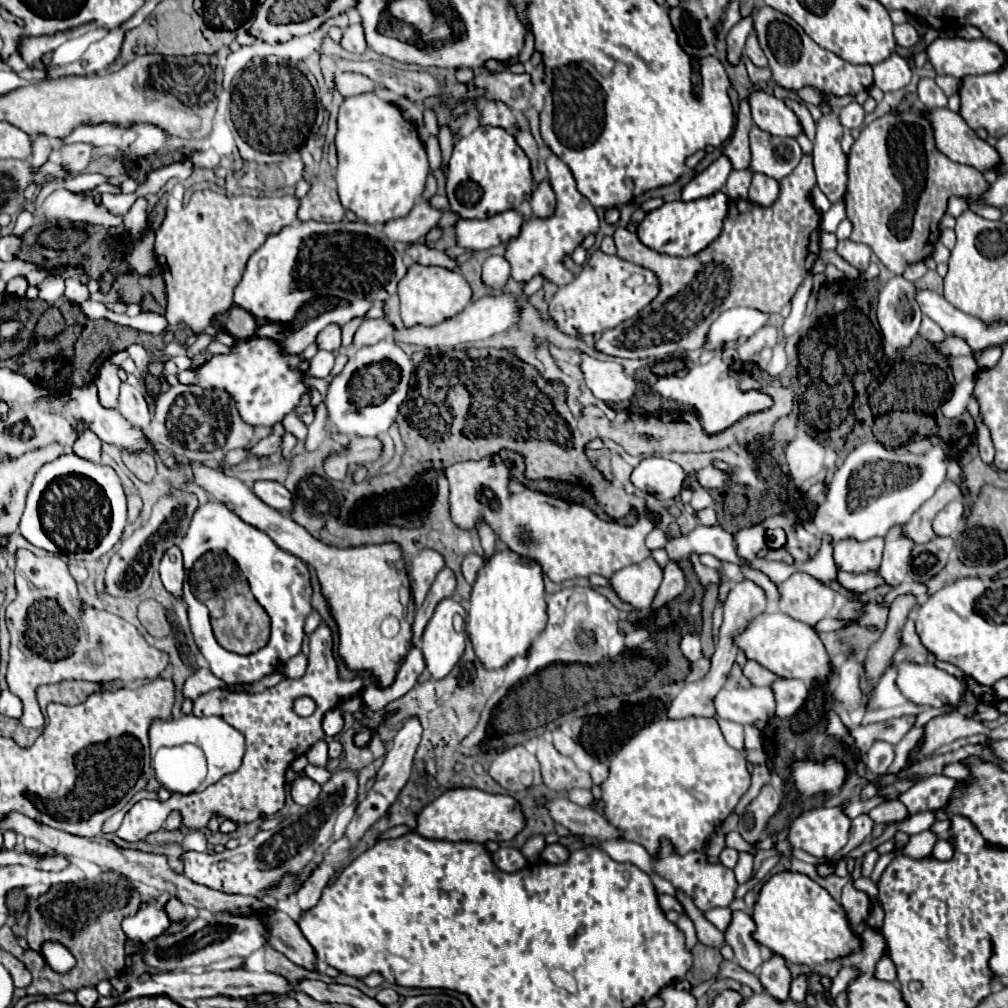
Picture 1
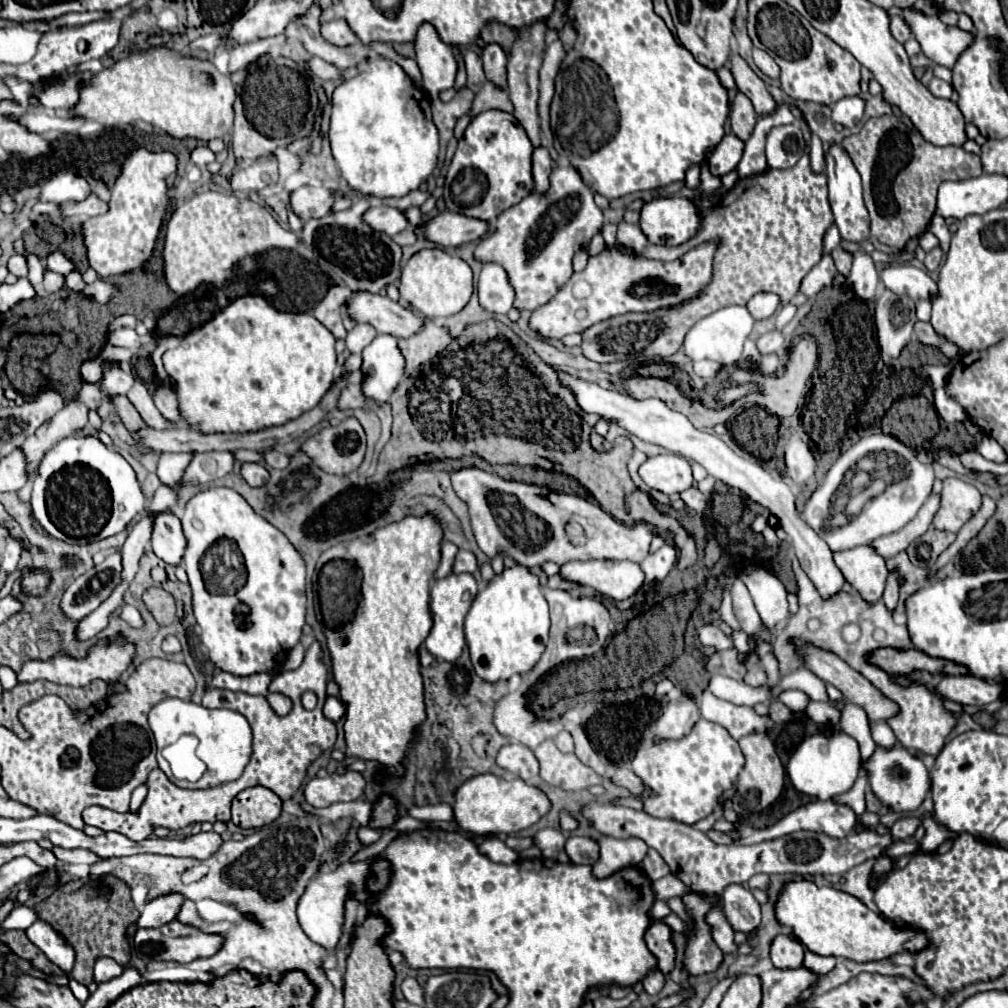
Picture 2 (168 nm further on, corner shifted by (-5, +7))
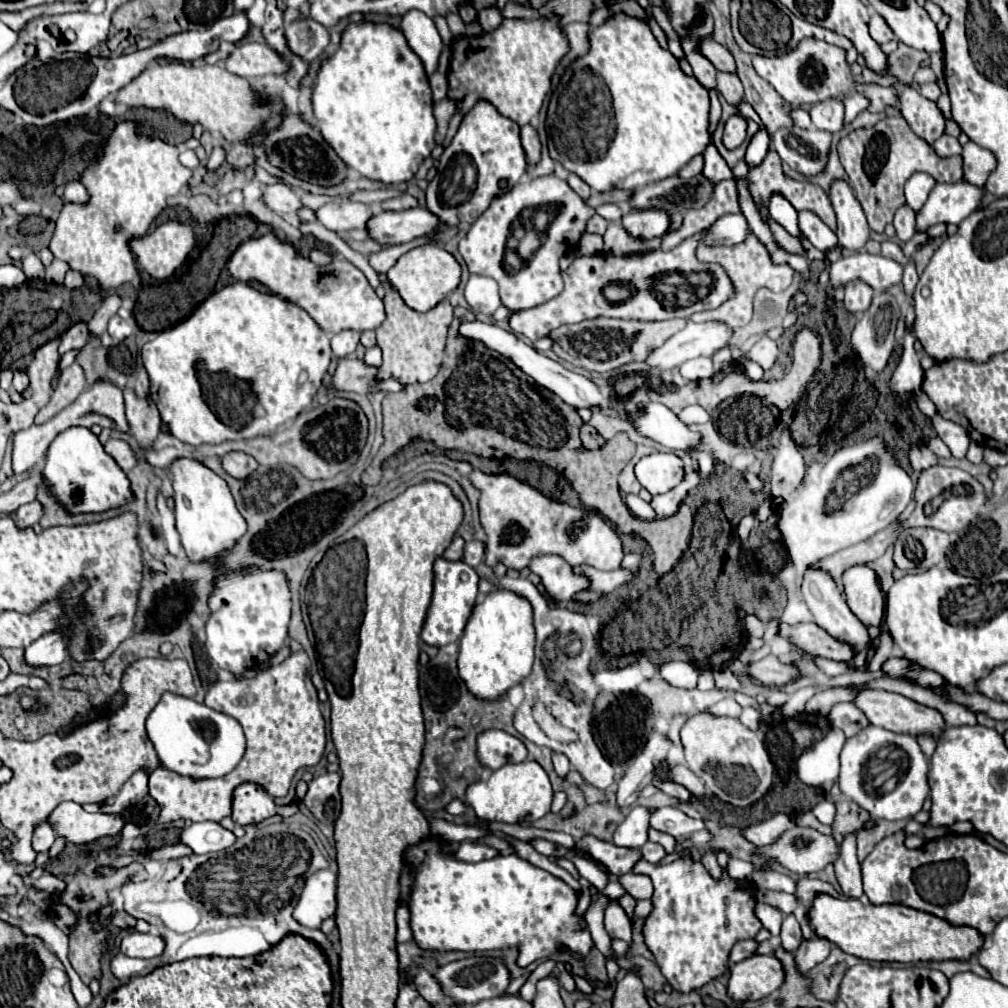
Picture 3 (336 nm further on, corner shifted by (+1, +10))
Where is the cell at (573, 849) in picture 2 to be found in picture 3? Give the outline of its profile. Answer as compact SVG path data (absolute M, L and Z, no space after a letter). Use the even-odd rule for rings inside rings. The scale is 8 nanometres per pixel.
M585 836L581 840L577 840L577 846L585 852L589 852L595 860L603 862L613 874L621 876L633 870L633 866L643 860L641 848L623 848L623 846L615 846L609 842L601 842L593 836Z

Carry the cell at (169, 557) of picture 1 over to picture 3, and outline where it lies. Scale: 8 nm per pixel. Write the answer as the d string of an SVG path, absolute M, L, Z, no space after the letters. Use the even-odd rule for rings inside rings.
M71 426L61 432L49 452L43 470L45 486L59 498L59 502L71 512L103 512L107 508L117 508L133 498L129 480L117 462L103 450L99 438L83 426Z

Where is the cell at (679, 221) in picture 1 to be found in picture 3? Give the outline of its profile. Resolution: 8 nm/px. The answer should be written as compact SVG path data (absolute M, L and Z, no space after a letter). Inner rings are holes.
M631 210L623 216L623 228L633 238L653 240L667 232L669 216L663 210Z

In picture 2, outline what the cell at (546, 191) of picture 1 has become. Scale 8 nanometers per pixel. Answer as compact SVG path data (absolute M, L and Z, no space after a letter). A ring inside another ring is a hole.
M539 147L533 151L533 179L535 179L535 191L545 193L549 189L549 175L551 175L551 157L547 149Z

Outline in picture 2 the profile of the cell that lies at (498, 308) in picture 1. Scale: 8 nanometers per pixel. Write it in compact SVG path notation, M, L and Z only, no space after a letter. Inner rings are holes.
M353 293L347 301L345 313L357 323L369 321L379 333L387 333L397 339L409 339L427 325L427 319L421 313L391 301L387 295Z

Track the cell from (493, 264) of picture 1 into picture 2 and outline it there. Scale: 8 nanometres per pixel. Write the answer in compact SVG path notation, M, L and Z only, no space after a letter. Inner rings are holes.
M487 261L479 277L479 303L491 313L509 313L515 301L515 289L509 283L507 271L493 261Z

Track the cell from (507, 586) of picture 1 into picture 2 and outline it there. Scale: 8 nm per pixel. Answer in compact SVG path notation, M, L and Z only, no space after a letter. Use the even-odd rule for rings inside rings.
M523 565L505 567L485 589L477 593L465 617L465 639L475 673L485 681L509 679L513 673L527 673L541 657L549 633L549 605L543 597L539 577Z

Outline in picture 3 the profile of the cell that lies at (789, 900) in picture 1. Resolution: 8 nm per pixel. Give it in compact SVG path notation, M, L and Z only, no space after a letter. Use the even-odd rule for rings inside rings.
M819 894L813 900L811 924L817 934L837 944L843 952L871 962L941 962L969 960L983 948L985 936L971 926L953 926L929 912L901 904L875 906L863 900L839 900Z

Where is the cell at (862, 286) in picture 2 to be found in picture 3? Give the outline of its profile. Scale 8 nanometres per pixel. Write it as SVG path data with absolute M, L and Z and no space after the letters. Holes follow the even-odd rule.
M849 282L845 286L843 304L851 314L865 312L871 306L871 298L873 298L873 290L865 282Z

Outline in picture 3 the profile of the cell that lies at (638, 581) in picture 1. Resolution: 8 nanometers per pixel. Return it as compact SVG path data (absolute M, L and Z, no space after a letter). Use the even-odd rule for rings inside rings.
M553 554L531 558L527 568L541 578L549 600L555 604L566 606L573 594L587 588L587 580L583 576L573 574L571 566L563 562L563 558Z

